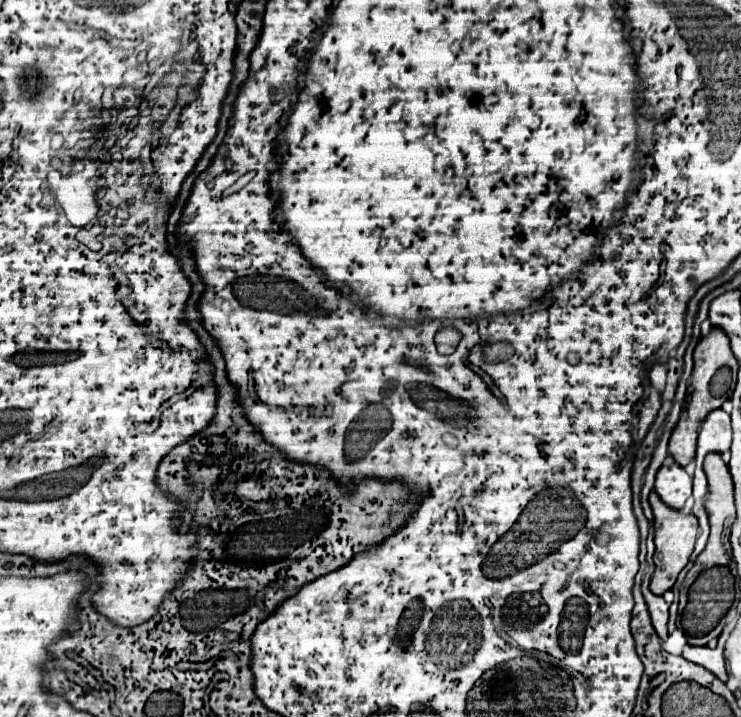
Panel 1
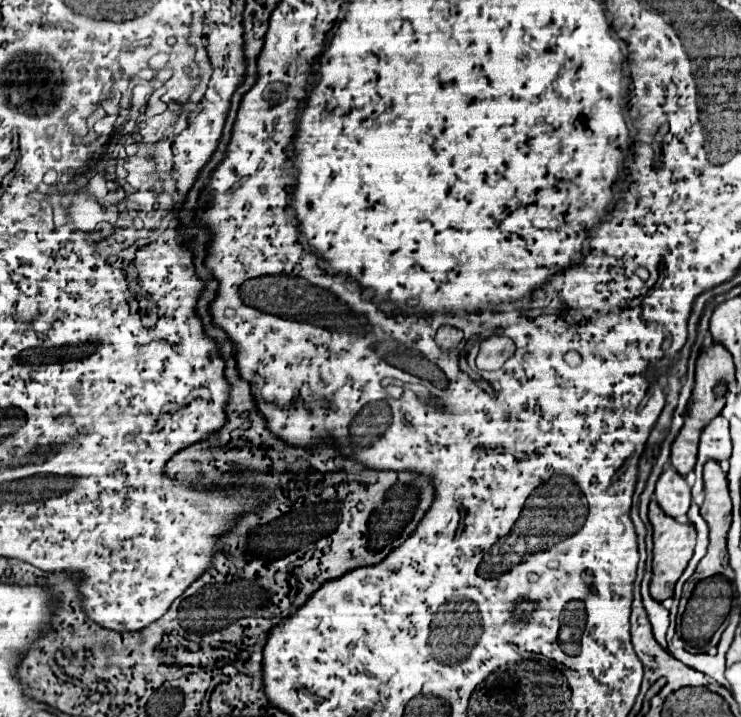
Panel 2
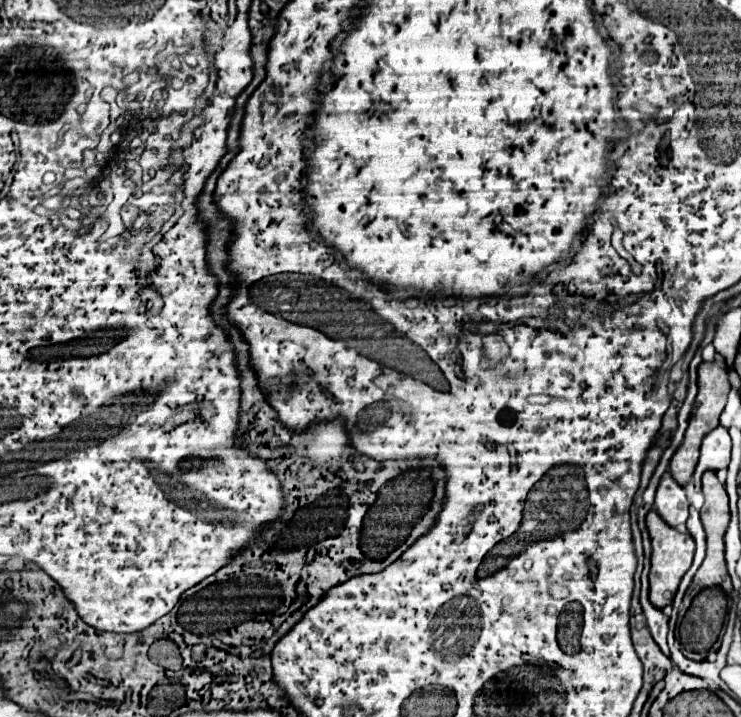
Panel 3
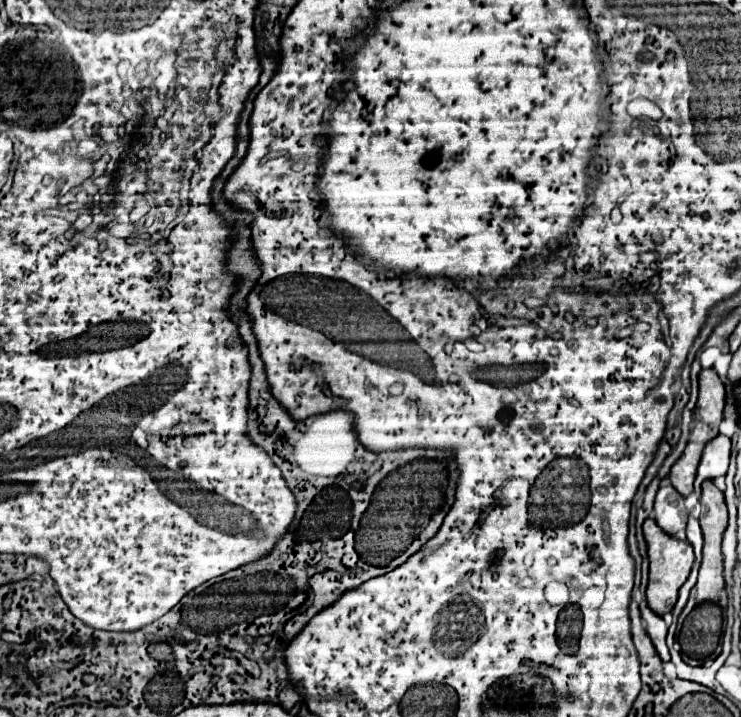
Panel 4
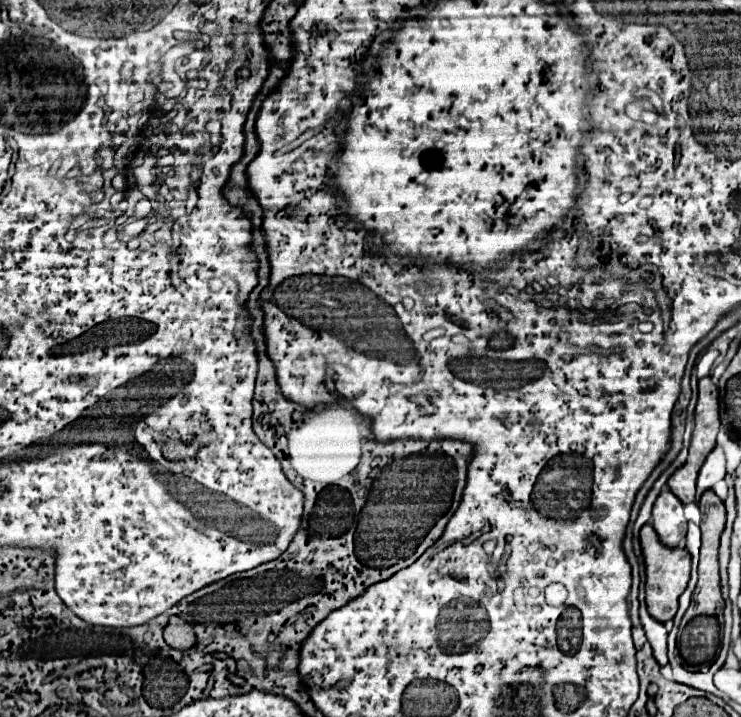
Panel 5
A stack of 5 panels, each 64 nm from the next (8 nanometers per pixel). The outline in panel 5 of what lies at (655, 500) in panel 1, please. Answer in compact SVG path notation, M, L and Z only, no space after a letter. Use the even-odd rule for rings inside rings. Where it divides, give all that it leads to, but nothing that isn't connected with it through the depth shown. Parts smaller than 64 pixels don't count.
M650 524L642 526L640 530L640 544L642 544L642 554L646 562L646 604L648 604L648 614L658 620L666 622L672 620L676 610L678 610L678 598L686 590L688 580L690 580L690 554L686 548L666 548L660 544L654 528Z

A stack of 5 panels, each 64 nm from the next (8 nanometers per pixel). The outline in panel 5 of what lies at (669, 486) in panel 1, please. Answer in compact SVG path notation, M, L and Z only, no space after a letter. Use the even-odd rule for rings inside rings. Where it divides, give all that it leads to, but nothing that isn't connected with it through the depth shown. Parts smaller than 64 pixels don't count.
M668 488L662 490L652 508L652 528L656 530L660 542L664 542L668 548L680 546L682 538L686 536L684 506L674 494L670 494Z

